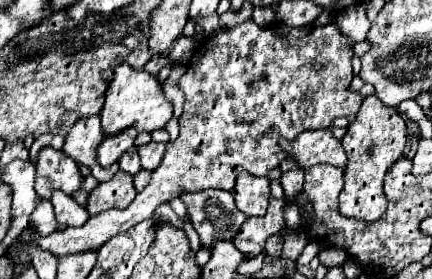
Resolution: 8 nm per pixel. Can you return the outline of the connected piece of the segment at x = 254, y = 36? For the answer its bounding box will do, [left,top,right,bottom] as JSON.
[36,21,362,255]

